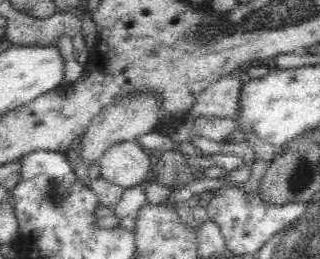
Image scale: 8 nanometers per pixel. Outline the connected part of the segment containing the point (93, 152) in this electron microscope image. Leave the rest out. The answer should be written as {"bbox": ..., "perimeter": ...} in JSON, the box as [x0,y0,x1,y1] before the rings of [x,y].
{"bbox":[79,96,162,168],"perimeter":[[[131,96],[123,98],[117,104],[105,108],[101,114],[93,118],[93,122],[87,131],[81,136],[81,151],[79,160],[85,167],[90,168],[99,161],[99,158],[116,143],[132,141],[138,137],[151,133],[157,129],[158,115],[161,111],[162,104],[156,96]]]}

